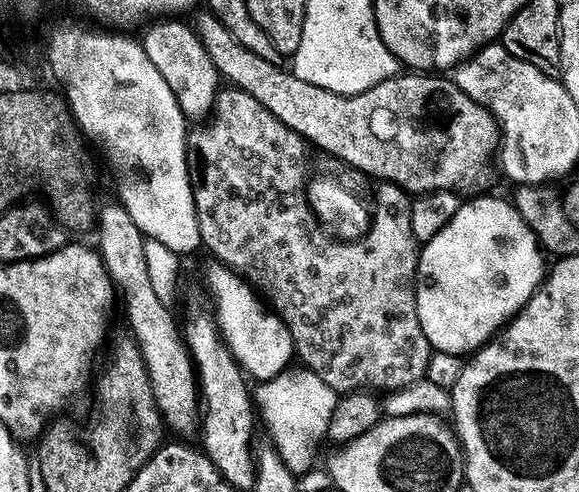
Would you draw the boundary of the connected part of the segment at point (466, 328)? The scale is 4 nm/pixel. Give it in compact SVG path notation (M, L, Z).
M481 193L470 198L473 199L470 203L469 200L462 202L455 217L451 217L451 221L447 221L447 225L443 225L443 229L439 229L439 233L435 233L435 237L424 240L423 246L420 248L421 256L417 262L417 312L419 313L419 325L423 325L423 333L427 333L427 341L434 352L442 351L445 355L462 354L461 356L464 356L466 353L476 351L478 347L489 342L520 311L521 306L537 292L538 287L541 286L541 280L547 274L546 252L543 250L536 232L529 226L528 220L521 215L521 212L510 200L508 203L505 199L496 199L495 196L489 194L493 193Z

